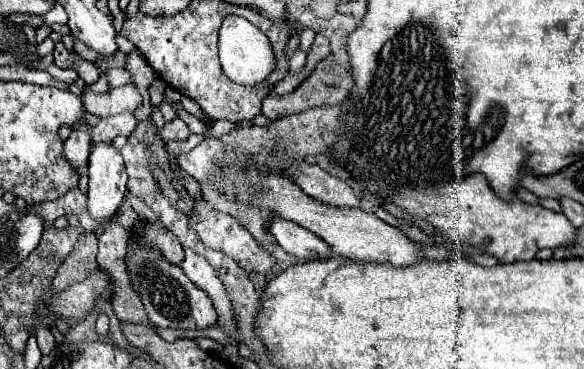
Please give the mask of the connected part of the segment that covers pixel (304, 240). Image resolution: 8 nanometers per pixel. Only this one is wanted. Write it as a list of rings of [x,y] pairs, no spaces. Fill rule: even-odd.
[[[273,218],[269,232],[275,236],[277,244],[287,252],[297,256],[299,260],[311,260],[311,258],[329,258],[331,248],[327,242],[323,242],[313,232],[301,228],[295,222]]]

